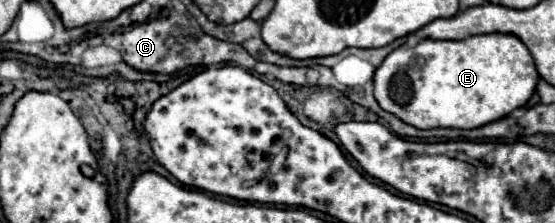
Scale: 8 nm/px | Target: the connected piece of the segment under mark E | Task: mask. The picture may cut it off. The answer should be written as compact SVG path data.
M479 34L465 40L421 40L415 48L393 50L375 72L379 106L415 128L479 128L525 106L535 92L539 72L527 46L513 34Z

